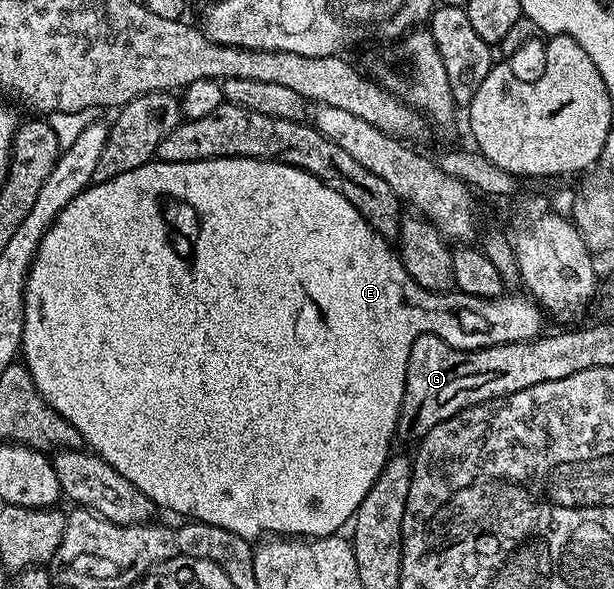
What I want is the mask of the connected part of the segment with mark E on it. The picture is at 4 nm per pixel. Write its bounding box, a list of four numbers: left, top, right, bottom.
[21,157,543,539]

